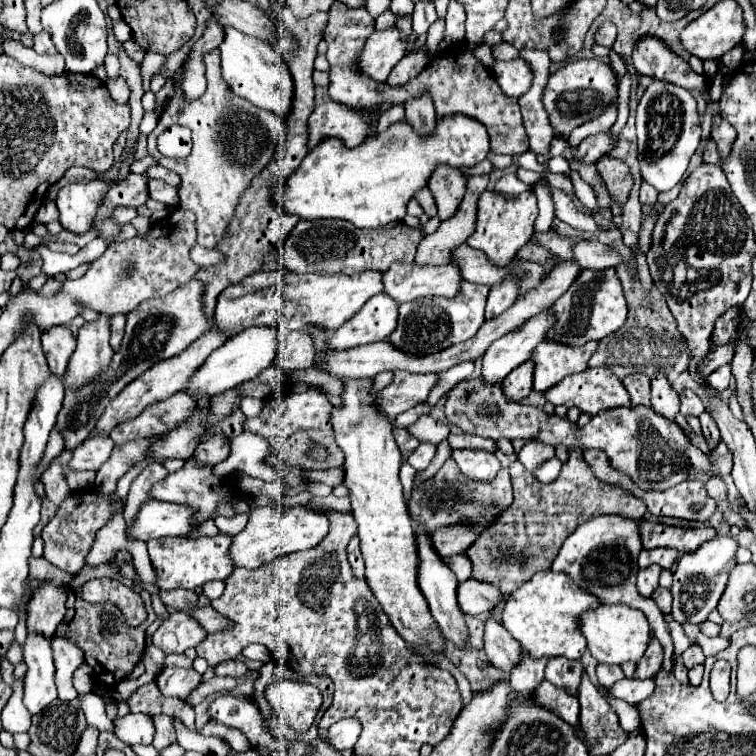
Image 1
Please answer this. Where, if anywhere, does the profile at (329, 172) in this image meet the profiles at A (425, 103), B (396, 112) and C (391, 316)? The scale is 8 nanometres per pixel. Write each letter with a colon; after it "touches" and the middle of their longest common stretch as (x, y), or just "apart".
A: touches (417, 133)
B: touches (390, 126)
C: apart

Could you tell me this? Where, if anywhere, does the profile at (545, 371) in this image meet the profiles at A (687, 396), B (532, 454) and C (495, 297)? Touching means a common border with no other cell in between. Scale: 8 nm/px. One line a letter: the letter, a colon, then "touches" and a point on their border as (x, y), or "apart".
A: apart
B: apart
C: apart

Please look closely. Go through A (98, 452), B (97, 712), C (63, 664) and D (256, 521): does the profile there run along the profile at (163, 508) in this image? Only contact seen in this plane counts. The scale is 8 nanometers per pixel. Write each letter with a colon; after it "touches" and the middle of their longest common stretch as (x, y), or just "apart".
A: apart
B: apart
C: apart
D: apart

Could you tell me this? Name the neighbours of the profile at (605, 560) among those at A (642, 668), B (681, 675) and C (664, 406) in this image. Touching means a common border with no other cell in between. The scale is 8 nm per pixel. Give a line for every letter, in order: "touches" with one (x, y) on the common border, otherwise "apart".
A: touches (661, 648)
B: touches (672, 664)
C: apart

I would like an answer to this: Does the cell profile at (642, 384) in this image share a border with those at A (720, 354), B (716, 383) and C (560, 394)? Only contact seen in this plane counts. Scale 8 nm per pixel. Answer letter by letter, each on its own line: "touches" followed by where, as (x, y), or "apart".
A: apart
B: apart
C: touches (628, 393)

